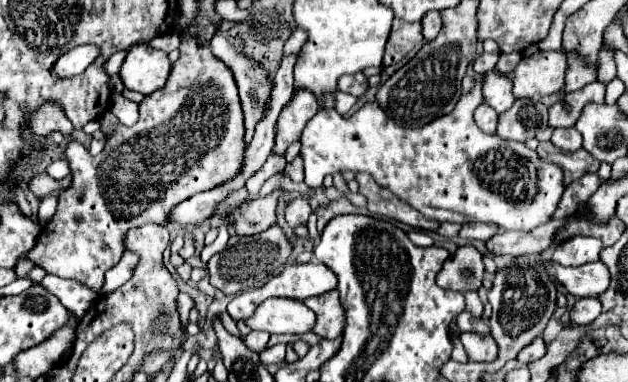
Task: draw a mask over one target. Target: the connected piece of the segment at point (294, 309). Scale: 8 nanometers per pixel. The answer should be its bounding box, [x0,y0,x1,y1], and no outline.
[245,299,317,333]

